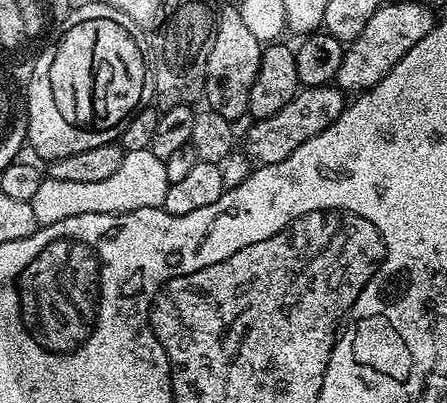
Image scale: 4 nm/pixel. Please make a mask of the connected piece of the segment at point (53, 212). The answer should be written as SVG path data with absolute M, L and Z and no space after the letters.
M148 147L138 151L126 151L123 165L103 181L55 181L42 178L32 204L35 217L42 227L55 221L67 221L67 217L79 217L79 213L127 213L135 209L164 207L169 181L165 160L155 157Z

